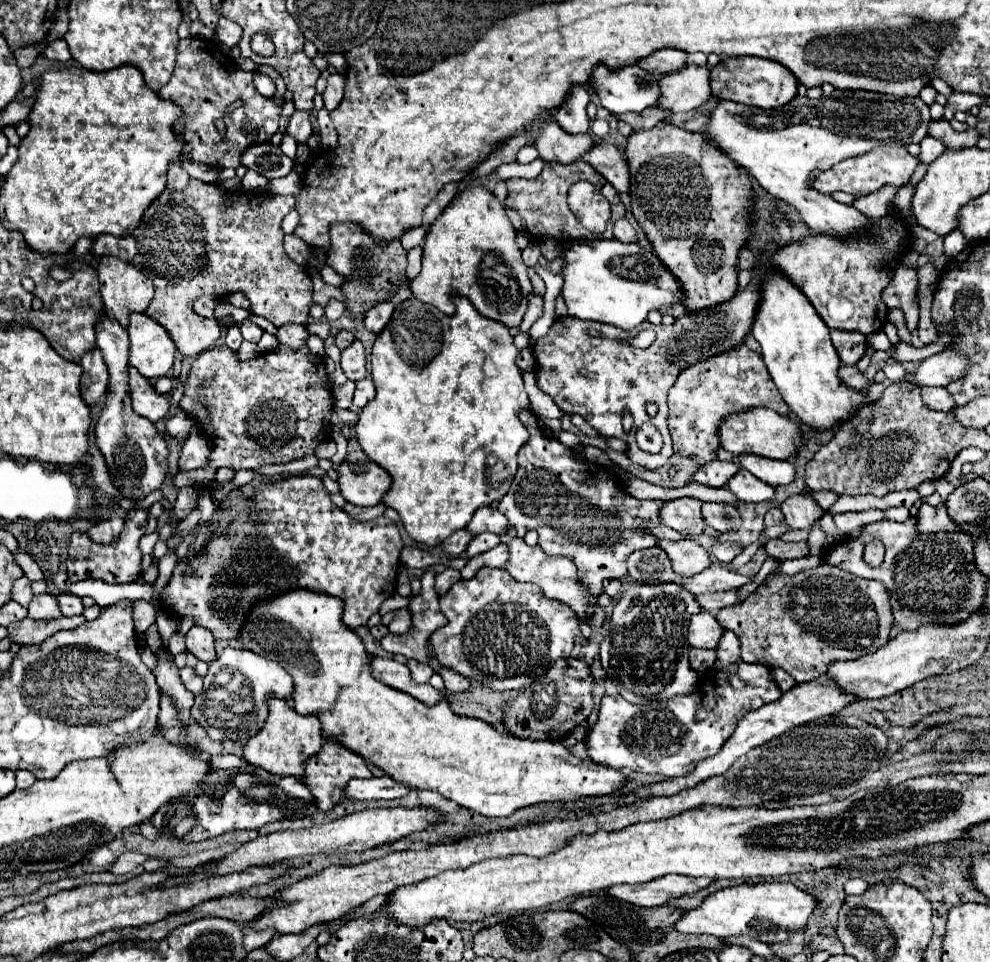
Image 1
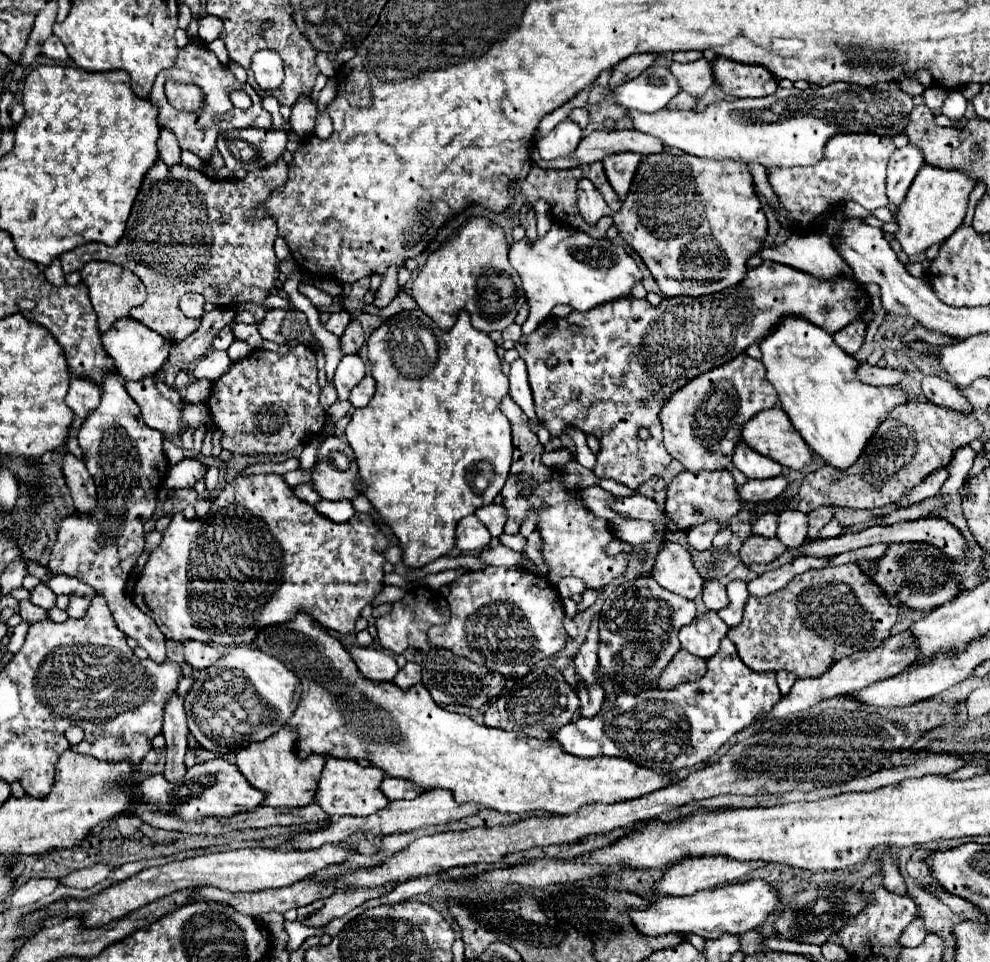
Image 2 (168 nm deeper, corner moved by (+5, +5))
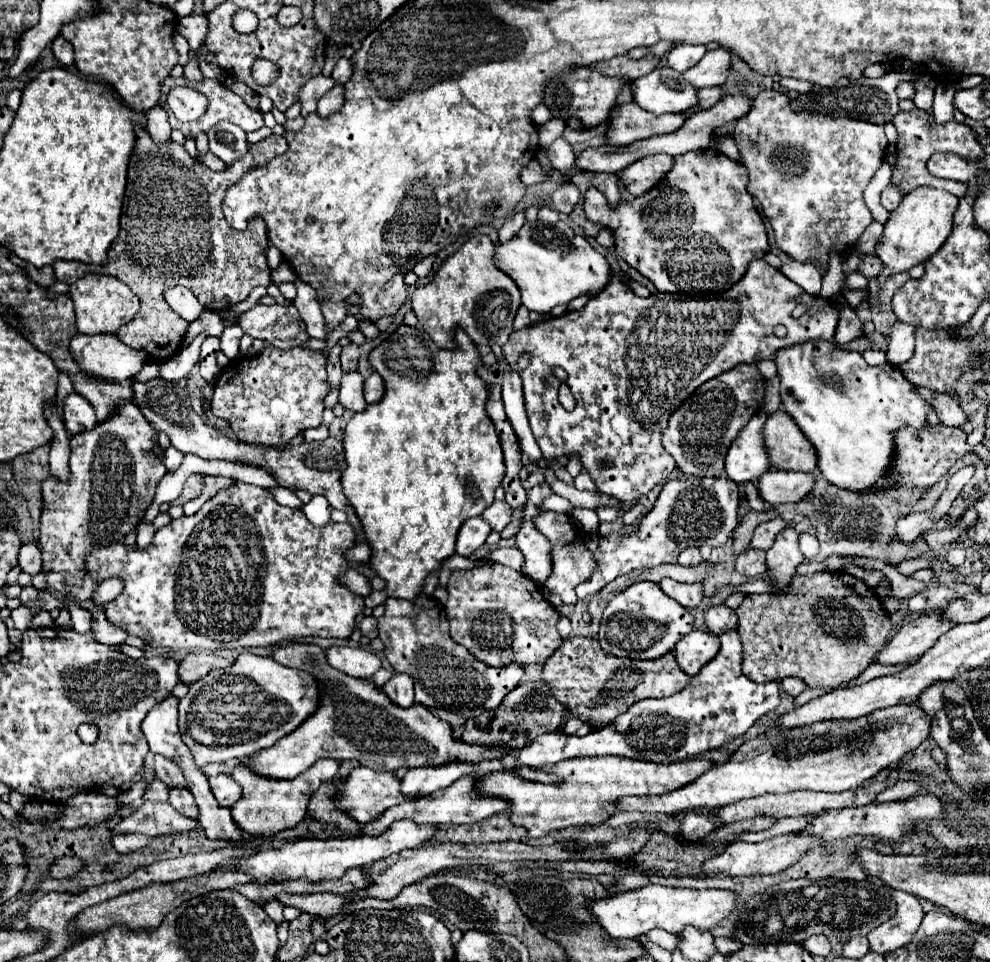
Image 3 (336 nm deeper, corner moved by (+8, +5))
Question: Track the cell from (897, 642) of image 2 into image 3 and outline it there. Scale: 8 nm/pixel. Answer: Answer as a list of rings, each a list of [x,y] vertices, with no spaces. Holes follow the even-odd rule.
[[[940,610],[932,612],[930,616],[922,616],[914,622],[904,624],[880,650],[876,656],[878,664],[894,666],[894,664],[906,664],[912,658],[922,656],[932,644],[952,628],[950,622],[940,622]]]

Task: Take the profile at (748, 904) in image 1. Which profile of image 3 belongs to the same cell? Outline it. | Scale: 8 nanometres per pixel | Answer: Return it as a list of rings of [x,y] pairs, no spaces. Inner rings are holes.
[[[644,886],[640,890],[630,890],[590,904],[594,916],[604,924],[604,930],[612,938],[638,938],[654,928],[662,928],[672,934],[684,932],[684,928],[694,926],[698,930],[712,930],[720,920],[728,918],[732,906],[738,902],[738,894],[732,890],[686,890],[686,888],[666,888],[666,886]]]

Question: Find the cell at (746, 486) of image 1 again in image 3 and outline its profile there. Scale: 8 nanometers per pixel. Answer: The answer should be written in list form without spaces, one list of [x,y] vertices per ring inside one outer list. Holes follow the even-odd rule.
[[[770,470],[758,480],[756,486],[760,498],[766,504],[778,506],[784,502],[798,502],[800,498],[804,498],[814,486],[814,476],[804,472]]]

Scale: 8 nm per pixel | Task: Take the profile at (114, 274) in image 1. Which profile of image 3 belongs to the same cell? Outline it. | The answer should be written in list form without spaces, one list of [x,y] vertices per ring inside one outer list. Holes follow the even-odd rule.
[[[86,274],[74,284],[70,284],[70,296],[76,310],[76,326],[80,334],[112,334],[118,332],[122,324],[138,314],[138,296],[114,276]]]

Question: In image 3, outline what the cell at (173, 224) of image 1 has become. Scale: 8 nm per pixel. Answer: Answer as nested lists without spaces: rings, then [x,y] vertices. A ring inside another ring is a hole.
[[[136,128],[136,136],[136,148],[128,166],[120,234],[110,246],[108,264],[94,266],[76,260],[58,260],[52,268],[56,280],[66,284],[76,282],[86,272],[110,274],[124,280],[140,298],[140,312],[118,330],[120,340],[132,348],[144,348],[154,360],[166,360],[178,352],[188,328],[186,320],[166,320],[162,316],[166,288],[184,286],[192,290],[208,310],[222,312],[230,304],[246,300],[256,286],[272,284],[266,262],[268,230],[265,222],[255,216],[244,232],[230,228],[222,214],[222,200],[224,192],[236,184],[238,176],[244,176],[246,166],[254,168],[266,164],[266,160],[284,154],[288,144],[284,136],[272,134],[252,144],[250,152],[240,162],[234,162],[224,172],[212,172],[198,160],[192,160],[184,146],[176,142],[156,146],[148,132],[140,128]]]

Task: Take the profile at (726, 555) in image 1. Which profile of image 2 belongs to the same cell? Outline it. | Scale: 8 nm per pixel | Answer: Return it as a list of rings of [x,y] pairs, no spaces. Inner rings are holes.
[[[751,534],[741,550],[739,550],[739,558],[743,564],[769,564],[773,560],[777,560],[787,548],[783,548],[783,544],[779,544],[779,540],[775,538],[763,538],[763,536],[755,536]]]

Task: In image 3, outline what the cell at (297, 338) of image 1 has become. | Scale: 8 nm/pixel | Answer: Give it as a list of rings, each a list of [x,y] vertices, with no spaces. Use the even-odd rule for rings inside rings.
[[[256,304],[252,310],[244,312],[240,316],[240,322],[238,326],[244,330],[244,334],[252,336],[252,338],[258,338],[258,340],[264,340],[276,348],[290,348],[288,342],[282,342],[274,336],[274,330],[272,326],[276,324],[276,320],[282,316],[282,314],[288,314],[290,310],[286,306],[264,306],[264,304]]]

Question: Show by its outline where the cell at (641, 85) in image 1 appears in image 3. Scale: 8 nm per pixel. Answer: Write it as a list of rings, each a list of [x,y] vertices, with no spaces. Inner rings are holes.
[[[656,66],[650,74],[630,84],[634,102],[654,114],[686,112],[696,106],[696,88],[670,66]]]

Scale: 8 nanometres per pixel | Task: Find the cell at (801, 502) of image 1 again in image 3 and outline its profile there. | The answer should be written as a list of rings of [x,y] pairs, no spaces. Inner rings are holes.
[[[784,528],[776,536],[774,546],[766,554],[768,554],[766,564],[768,570],[772,572],[770,580],[778,584],[778,592],[786,592],[796,566],[804,560],[798,548],[798,532],[794,528]]]

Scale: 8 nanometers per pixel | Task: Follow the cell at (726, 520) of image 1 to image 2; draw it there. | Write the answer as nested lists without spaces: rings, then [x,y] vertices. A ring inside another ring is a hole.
[[[703,524],[701,528],[693,528],[691,532],[687,532],[687,540],[689,540],[689,550],[709,550],[711,548],[711,540],[713,536],[719,532],[719,524]]]

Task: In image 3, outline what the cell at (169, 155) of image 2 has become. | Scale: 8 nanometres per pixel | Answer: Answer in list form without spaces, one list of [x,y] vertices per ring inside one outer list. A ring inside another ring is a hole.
[[[154,106],[152,110],[146,112],[146,116],[148,116],[146,130],[148,130],[148,134],[152,136],[152,140],[154,140],[156,144],[160,144],[160,146],[168,144],[168,140],[170,140],[170,124],[168,124],[166,110]]]

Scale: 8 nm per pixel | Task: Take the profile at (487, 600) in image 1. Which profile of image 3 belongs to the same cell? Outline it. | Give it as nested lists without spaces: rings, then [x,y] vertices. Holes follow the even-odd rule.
[[[486,564],[466,572],[452,572],[448,580],[448,602],[446,602],[446,616],[450,620],[450,636],[454,642],[468,648],[476,660],[488,666],[506,666],[506,664],[544,664],[546,658],[562,644],[562,636],[556,630],[560,620],[558,610],[544,598],[542,588],[532,582],[522,572],[516,572],[502,564]]]

